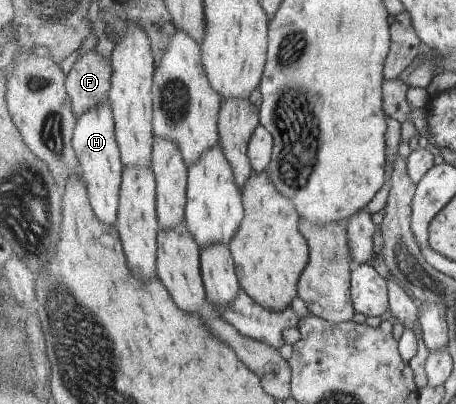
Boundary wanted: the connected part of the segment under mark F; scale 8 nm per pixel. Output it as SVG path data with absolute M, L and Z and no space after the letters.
M94 49L77 58L67 75L67 89L75 117L96 108L108 98L112 88L113 66Z

